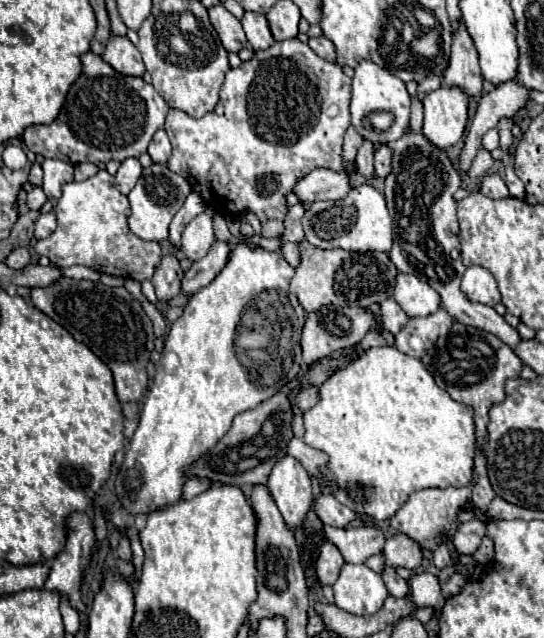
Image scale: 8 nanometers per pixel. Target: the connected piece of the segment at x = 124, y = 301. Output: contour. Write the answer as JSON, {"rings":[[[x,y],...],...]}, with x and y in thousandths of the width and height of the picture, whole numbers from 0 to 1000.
{"rings":[[[110,434],[88,450],[63,450],[55,466],[63,481],[121,513],[136,531],[158,538],[206,578],[221,632],[257,629],[265,622],[272,610],[268,569],[283,547],[279,503],[228,450],[195,450],[191,444]]]}

